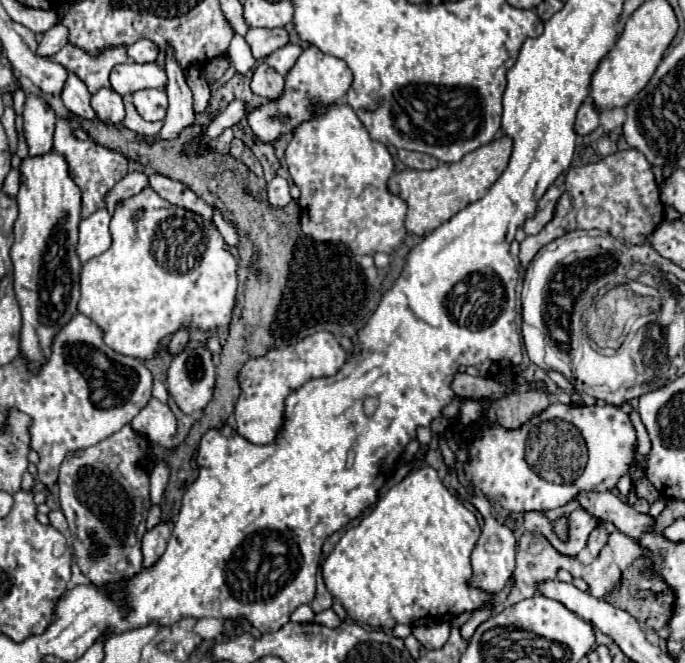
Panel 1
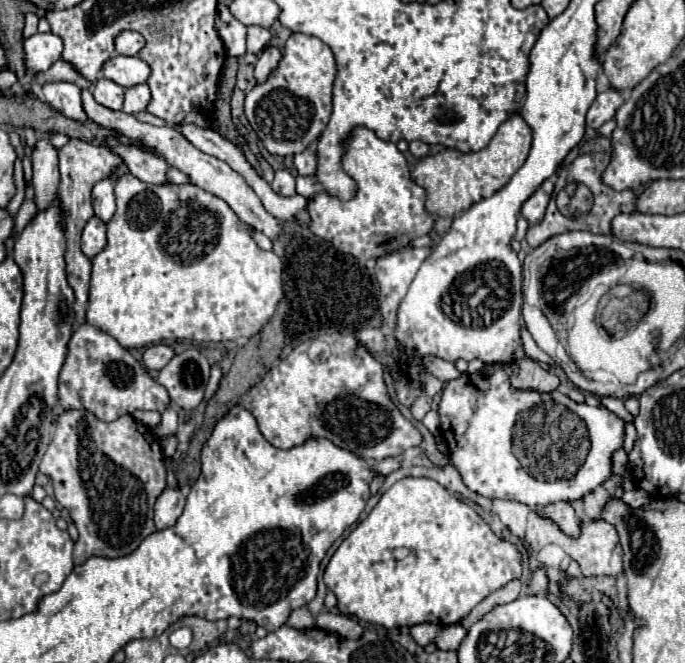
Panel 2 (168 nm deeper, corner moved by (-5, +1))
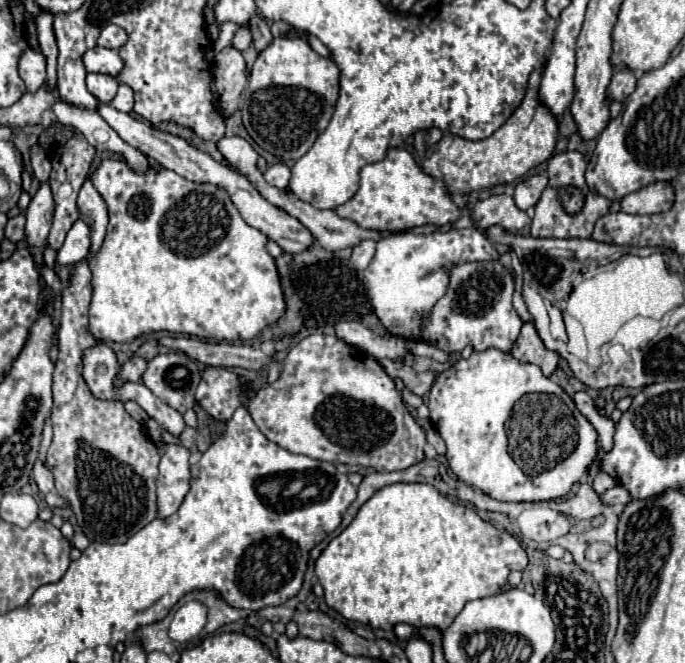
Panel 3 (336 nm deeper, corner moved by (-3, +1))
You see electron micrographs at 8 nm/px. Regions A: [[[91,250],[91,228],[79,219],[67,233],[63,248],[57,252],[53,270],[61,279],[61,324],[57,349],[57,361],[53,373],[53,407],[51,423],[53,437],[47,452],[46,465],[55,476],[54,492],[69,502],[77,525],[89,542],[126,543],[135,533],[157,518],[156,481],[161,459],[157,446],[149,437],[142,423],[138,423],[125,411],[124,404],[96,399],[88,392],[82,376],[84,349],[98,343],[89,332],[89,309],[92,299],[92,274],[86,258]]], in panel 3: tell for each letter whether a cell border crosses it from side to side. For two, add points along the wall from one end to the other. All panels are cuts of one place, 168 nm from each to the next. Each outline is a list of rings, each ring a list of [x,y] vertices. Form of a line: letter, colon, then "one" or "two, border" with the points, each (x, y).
A: two, border (85, 260), (77, 260), (71, 264), (56, 262)

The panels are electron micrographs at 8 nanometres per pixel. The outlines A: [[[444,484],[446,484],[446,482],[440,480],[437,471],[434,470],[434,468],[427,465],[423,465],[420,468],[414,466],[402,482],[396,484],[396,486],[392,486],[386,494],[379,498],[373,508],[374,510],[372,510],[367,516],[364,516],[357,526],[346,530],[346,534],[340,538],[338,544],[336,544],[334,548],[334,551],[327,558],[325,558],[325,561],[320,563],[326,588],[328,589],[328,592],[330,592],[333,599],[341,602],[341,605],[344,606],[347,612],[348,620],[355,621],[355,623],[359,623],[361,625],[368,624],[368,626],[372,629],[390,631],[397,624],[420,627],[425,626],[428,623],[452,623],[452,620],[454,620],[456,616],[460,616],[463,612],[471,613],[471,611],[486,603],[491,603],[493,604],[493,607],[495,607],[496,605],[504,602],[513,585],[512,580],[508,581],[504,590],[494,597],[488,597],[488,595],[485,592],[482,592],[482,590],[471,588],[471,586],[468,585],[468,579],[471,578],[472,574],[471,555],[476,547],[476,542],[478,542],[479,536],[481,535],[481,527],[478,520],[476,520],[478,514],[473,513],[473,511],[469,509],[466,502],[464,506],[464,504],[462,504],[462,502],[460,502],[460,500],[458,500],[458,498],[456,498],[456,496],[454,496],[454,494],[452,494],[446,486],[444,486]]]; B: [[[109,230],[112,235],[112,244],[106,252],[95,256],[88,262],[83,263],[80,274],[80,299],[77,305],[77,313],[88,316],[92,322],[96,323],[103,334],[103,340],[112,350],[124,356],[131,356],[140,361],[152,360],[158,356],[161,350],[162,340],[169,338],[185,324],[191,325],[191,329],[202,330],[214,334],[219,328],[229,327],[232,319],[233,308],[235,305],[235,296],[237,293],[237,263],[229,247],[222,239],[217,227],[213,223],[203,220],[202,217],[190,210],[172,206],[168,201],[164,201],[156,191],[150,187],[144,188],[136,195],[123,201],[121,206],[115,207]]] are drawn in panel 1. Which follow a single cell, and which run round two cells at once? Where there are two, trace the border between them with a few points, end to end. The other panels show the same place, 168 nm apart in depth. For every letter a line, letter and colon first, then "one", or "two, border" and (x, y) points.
A: one
B: one

